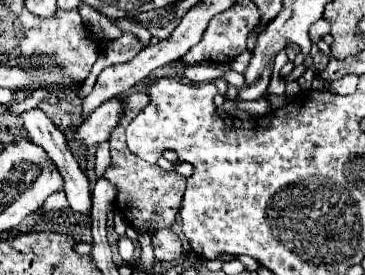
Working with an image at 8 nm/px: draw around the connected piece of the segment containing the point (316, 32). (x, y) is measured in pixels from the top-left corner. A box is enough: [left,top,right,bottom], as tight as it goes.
[309,18,331,44]

